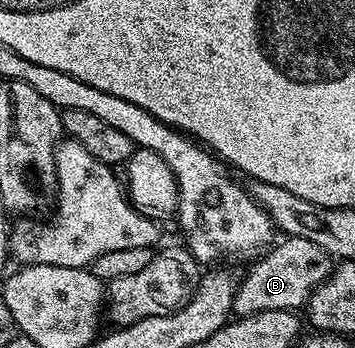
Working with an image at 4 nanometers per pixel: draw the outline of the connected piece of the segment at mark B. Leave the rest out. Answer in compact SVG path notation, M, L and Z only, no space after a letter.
M284 237L279 242L276 241L262 256L254 259L250 263L251 271L244 278L238 279L235 295L233 296L233 311L238 317L244 318L257 312L269 312L270 310L294 310L306 307L309 296L331 275L333 269L332 255L327 254L317 244L310 240Z

